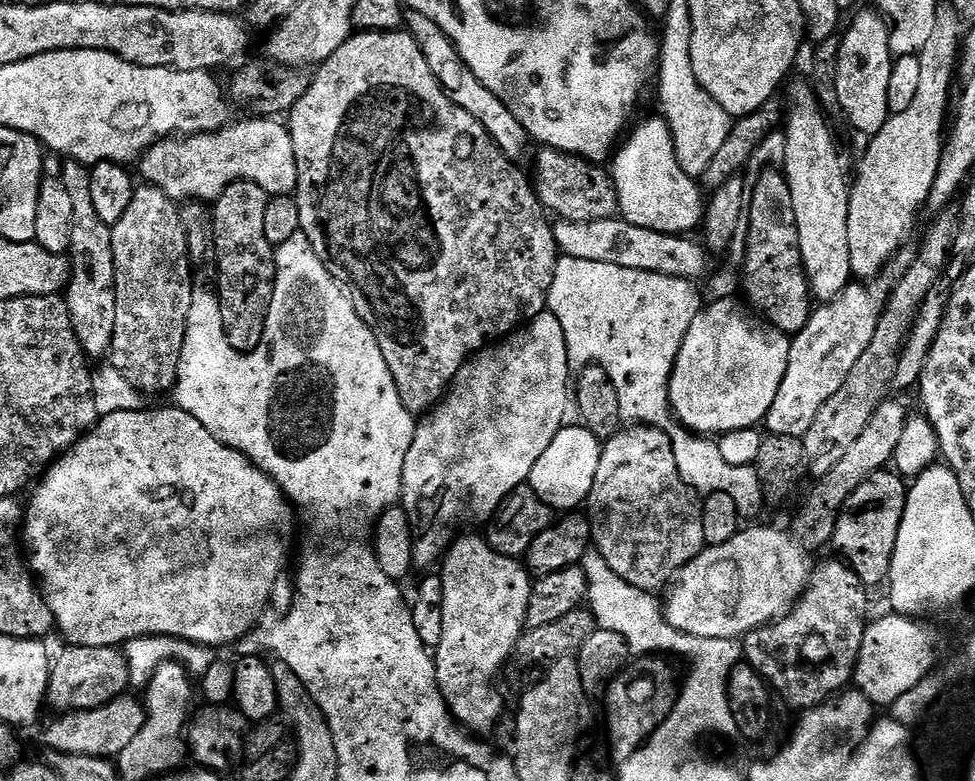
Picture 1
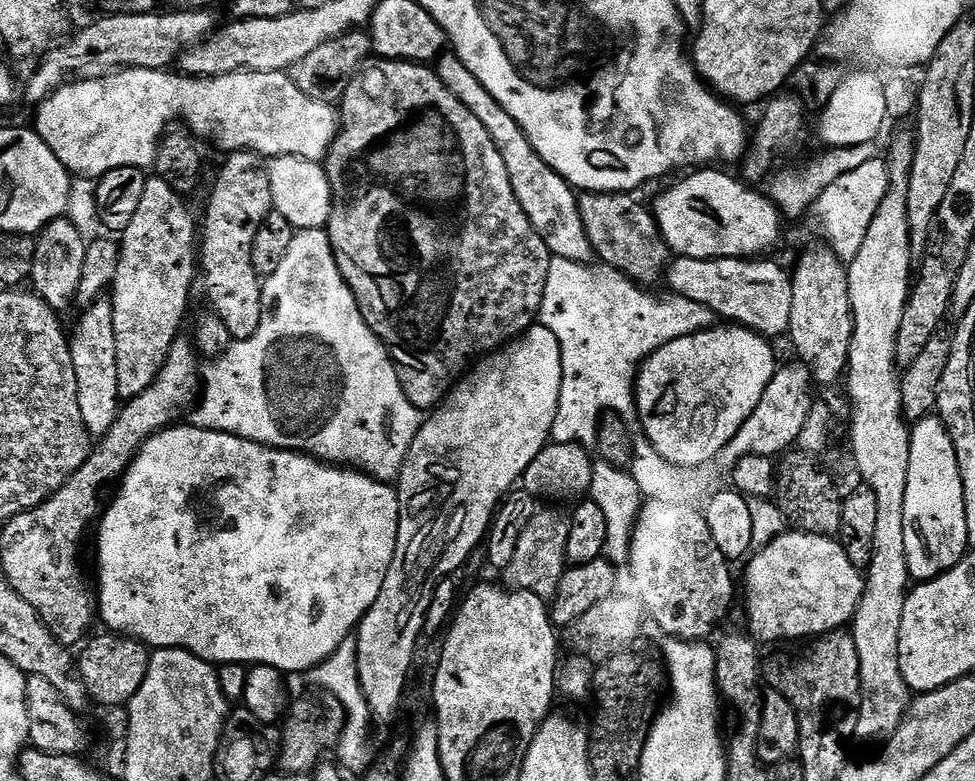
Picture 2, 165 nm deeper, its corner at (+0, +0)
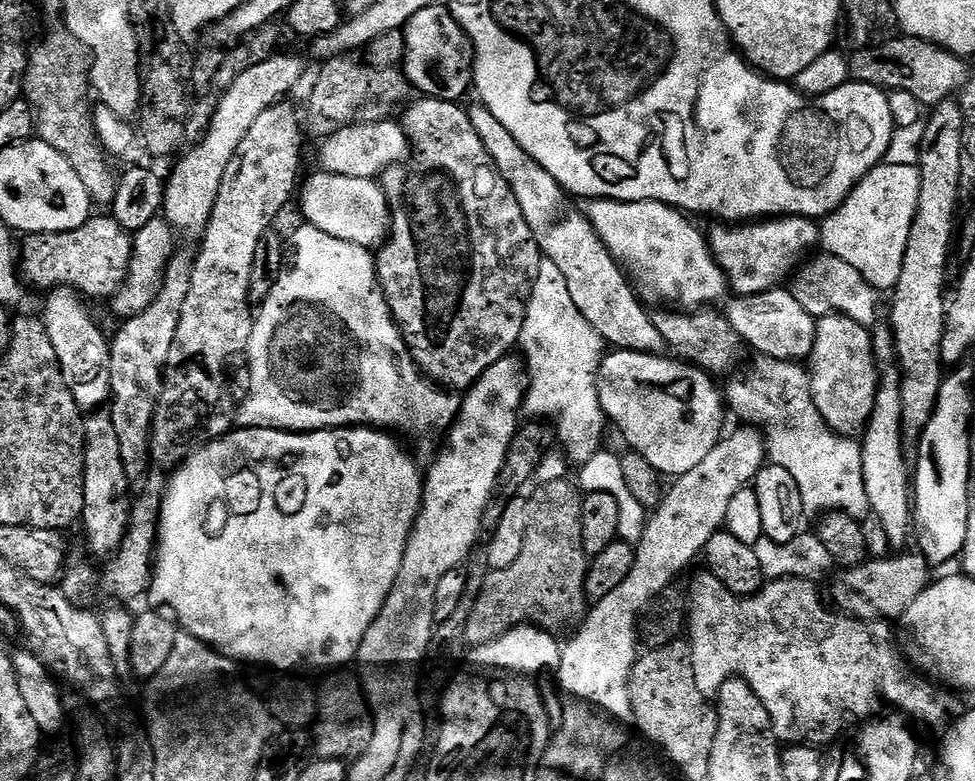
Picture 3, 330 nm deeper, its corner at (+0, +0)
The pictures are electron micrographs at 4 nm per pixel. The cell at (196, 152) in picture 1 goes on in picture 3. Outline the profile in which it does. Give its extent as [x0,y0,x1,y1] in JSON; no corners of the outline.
[298,170,391,250]

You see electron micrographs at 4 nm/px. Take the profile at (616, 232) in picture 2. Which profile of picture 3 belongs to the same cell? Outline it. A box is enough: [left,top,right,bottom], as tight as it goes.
[652,310,742,378]

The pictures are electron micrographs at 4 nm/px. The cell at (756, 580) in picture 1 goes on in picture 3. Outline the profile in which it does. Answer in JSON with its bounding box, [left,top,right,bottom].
[831,554,930,621]

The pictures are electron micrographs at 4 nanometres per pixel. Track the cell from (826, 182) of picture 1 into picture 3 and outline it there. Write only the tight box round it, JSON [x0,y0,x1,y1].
[806,316,878,438]

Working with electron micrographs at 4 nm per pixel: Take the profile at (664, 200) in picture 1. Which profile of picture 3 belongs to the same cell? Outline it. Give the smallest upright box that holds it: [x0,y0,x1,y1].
[706,216,821,296]

